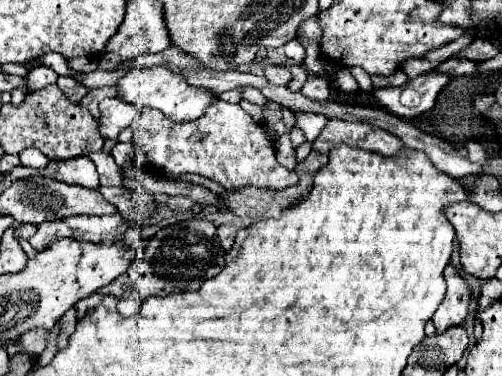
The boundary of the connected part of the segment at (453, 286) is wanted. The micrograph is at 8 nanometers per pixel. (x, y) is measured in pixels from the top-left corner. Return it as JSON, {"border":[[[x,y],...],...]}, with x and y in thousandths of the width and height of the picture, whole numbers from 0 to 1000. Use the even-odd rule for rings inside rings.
{"border":[[[902,702],[890,707],[886,745],[890,745],[886,798],[878,803],[878,814],[863,835],[863,862],[867,862],[871,883],[882,883],[906,862],[922,862],[922,851],[934,835],[938,798],[942,798],[934,750],[906,718]]]}

